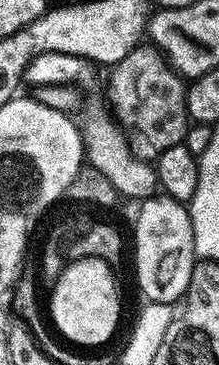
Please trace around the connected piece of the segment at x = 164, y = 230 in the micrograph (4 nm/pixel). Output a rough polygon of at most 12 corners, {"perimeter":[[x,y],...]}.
{"perimeter":[[163,193],[136,215],[136,283],[147,302],[187,295],[192,216]]}

